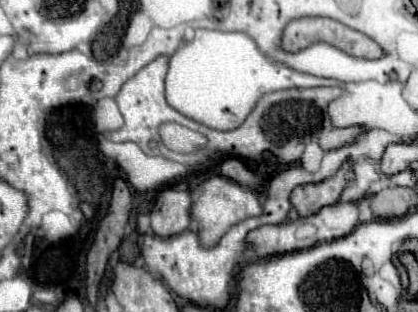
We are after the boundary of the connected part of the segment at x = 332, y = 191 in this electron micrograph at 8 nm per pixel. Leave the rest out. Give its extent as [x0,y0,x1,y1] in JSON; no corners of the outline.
[290,163,350,217]

